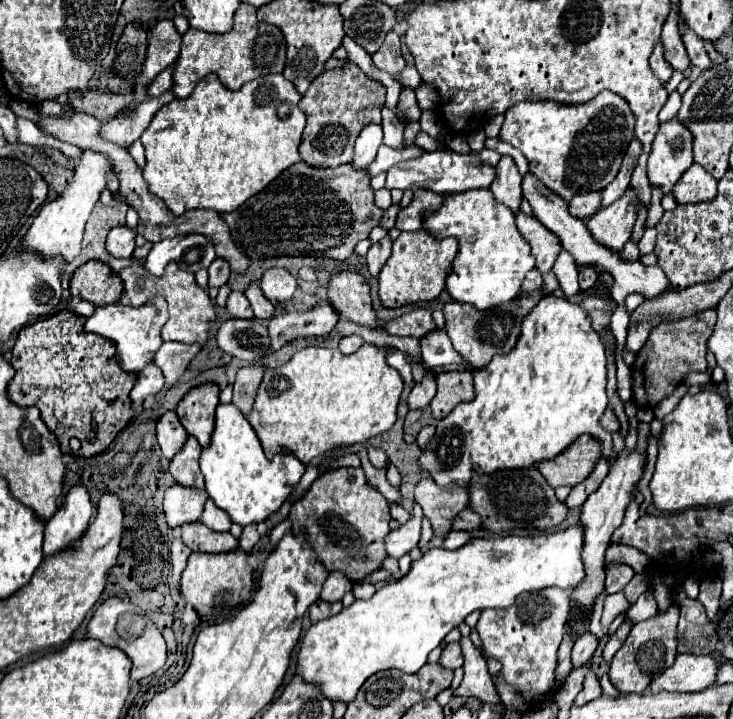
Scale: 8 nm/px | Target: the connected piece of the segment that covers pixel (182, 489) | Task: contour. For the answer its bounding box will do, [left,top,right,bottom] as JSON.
[163,484,209,528]

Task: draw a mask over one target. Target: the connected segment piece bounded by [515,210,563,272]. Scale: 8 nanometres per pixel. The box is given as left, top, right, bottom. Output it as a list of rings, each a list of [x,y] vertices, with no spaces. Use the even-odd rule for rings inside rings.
[[[521,210],[515,214],[515,220],[517,220],[519,232],[531,244],[531,254],[537,260],[537,268],[541,272],[549,272],[553,268],[559,252],[563,250],[561,240],[551,230],[547,230],[541,222],[537,222],[537,218],[533,218]]]

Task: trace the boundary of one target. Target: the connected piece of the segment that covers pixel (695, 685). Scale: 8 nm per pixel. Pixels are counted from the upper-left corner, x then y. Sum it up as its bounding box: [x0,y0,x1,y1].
[649,654,717,692]

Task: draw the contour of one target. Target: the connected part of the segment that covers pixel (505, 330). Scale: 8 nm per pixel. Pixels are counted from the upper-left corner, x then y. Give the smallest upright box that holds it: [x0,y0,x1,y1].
[443,290,545,368]

